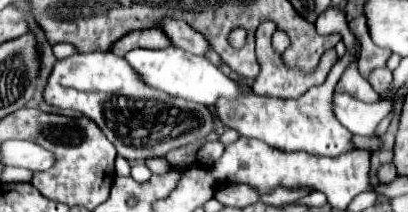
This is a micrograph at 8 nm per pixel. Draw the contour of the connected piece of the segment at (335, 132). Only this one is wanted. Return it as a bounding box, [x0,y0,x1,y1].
[214,53,354,157]

